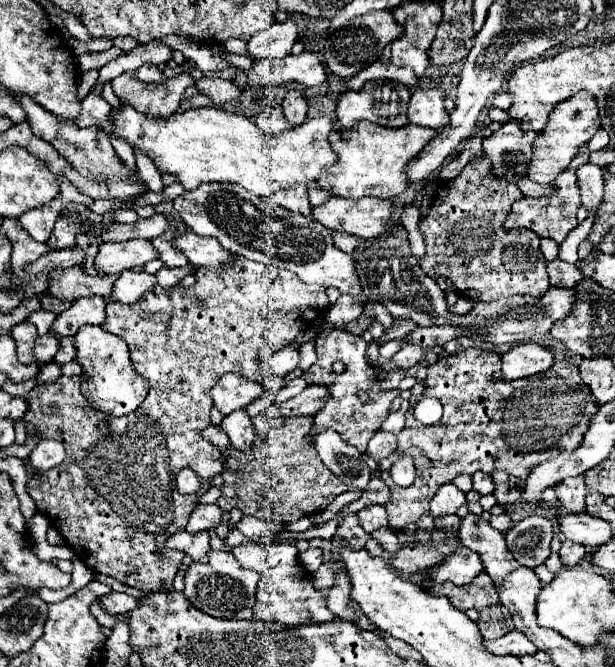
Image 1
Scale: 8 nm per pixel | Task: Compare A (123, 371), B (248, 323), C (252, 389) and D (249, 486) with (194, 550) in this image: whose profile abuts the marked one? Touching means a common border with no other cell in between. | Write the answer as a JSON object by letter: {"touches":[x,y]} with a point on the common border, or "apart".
{"A":"apart","B":{"touches":[174,548]},"C":"apart","D":"apart"}

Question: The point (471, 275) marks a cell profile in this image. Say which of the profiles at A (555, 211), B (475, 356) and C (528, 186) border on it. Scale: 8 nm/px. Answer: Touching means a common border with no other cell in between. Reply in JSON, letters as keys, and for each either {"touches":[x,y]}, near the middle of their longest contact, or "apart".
{"A":{"touches":[509,214]},"B":"apart","C":{"touches":[520,190]}}

